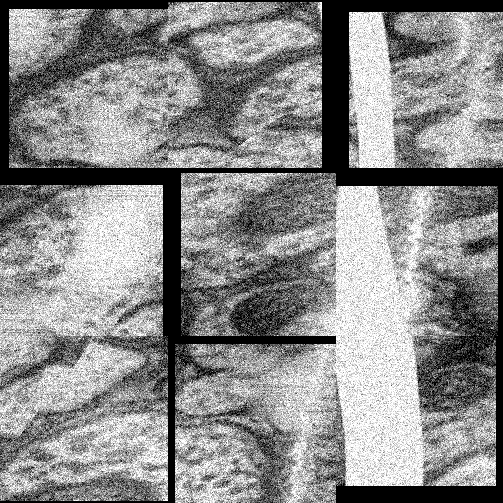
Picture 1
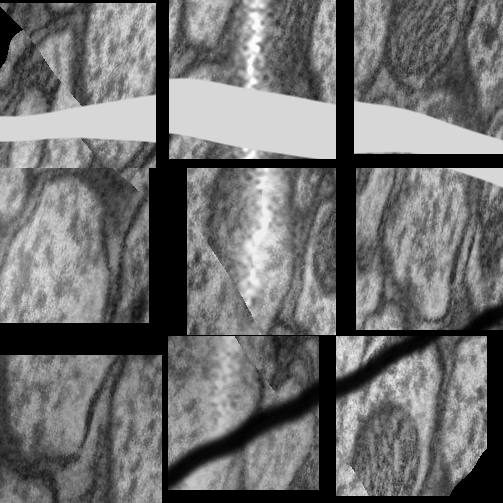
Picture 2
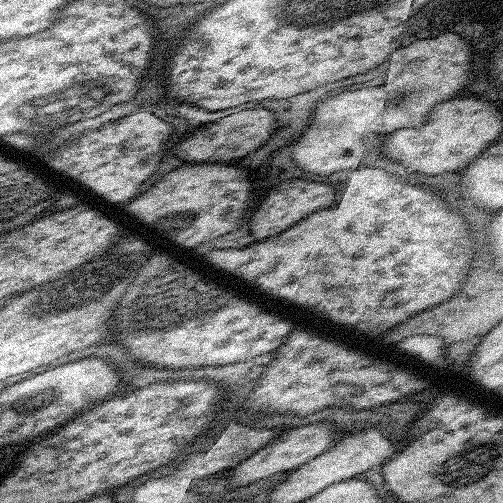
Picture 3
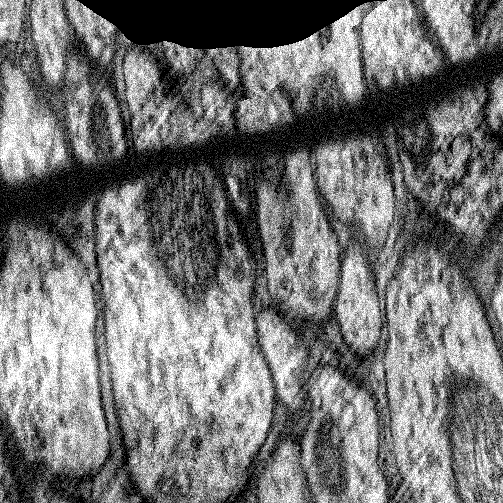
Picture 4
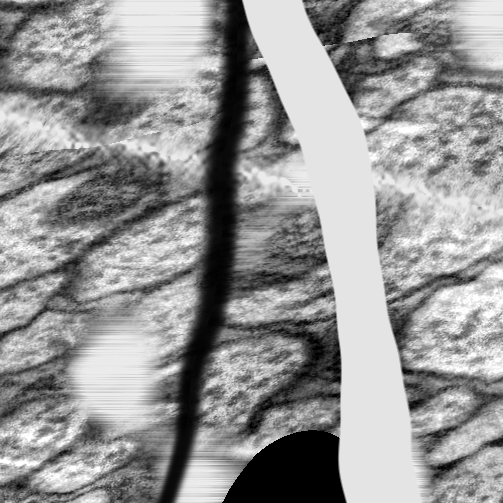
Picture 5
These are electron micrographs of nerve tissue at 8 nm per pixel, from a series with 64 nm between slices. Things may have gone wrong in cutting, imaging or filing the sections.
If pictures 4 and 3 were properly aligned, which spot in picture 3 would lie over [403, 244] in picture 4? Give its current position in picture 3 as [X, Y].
[173, 101]

